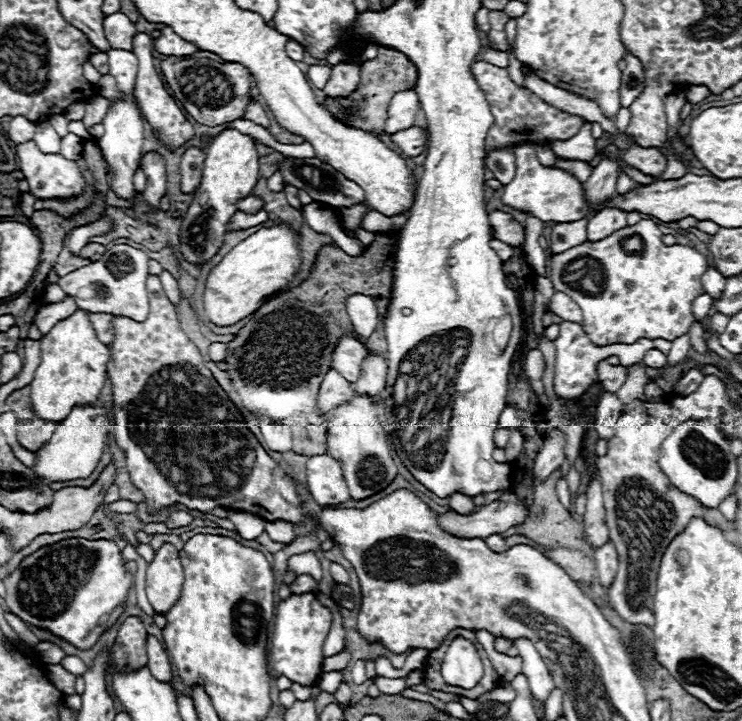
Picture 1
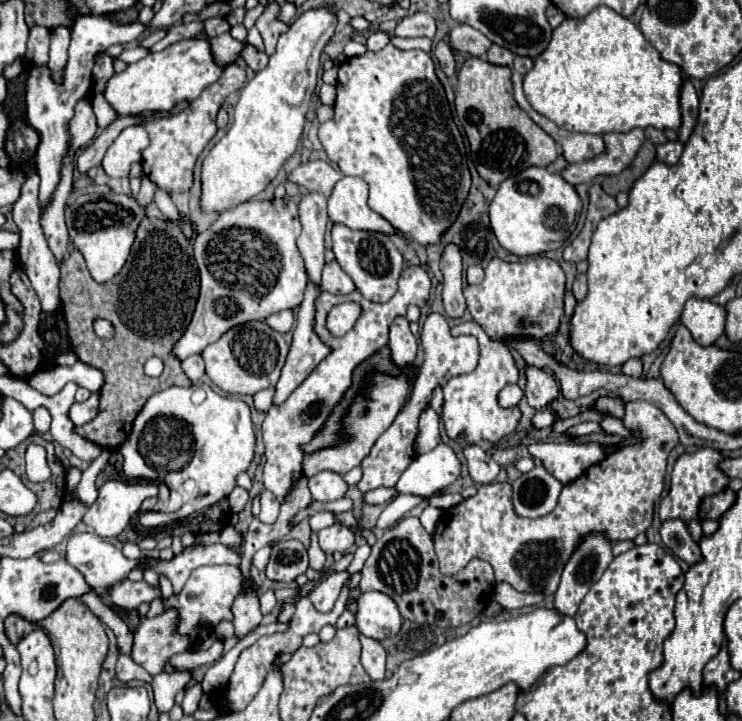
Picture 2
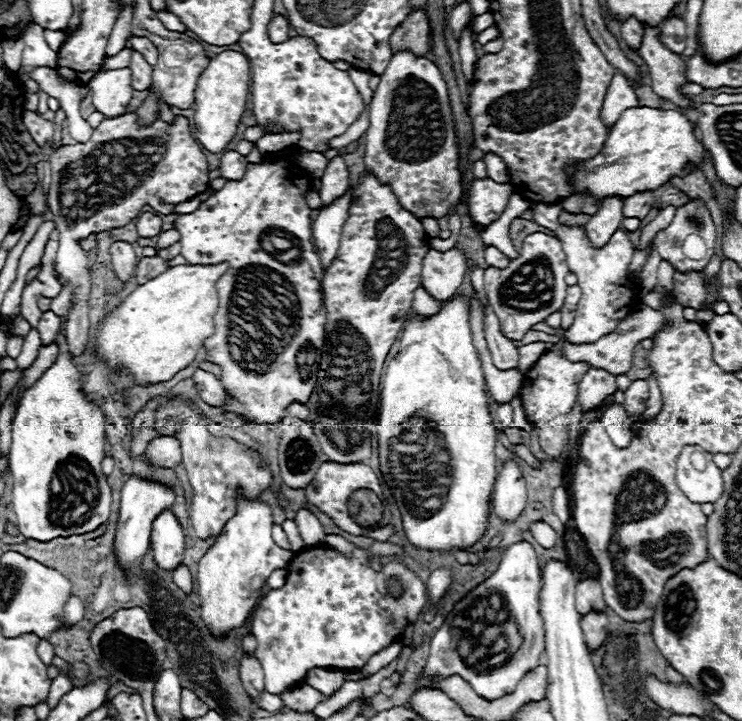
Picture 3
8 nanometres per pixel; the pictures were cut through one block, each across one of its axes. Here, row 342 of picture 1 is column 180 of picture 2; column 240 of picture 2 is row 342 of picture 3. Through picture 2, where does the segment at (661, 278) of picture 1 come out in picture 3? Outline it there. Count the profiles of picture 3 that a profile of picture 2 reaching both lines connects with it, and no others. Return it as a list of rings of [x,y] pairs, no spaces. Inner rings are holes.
[[[532,202],[534,222],[556,232],[556,236],[560,238],[560,242],[566,250],[568,266],[578,276],[578,286],[582,288],[582,296],[576,306],[576,318],[574,318],[574,324],[566,332],[566,340],[574,342],[574,344],[596,342],[598,338],[602,338],[604,334],[614,330],[618,326],[618,322],[622,322],[622,318],[630,316],[634,312],[634,308],[638,306],[638,296],[634,292],[636,286],[632,284],[632,278],[628,276],[628,264],[634,254],[634,244],[628,240],[628,236],[622,230],[618,230],[618,232],[614,232],[614,236],[610,238],[610,242],[604,248],[594,250],[586,238],[584,228],[560,226],[560,222],[558,222],[560,212],[562,212],[560,204]]]

